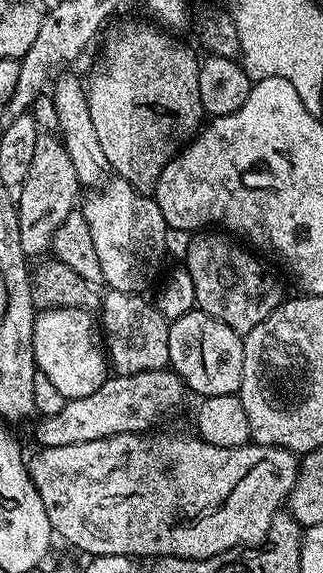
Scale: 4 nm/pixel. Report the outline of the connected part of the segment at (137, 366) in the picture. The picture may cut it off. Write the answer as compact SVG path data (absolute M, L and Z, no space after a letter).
M111 290L100 296L99 327L103 332L103 347L112 370L118 375L159 371L169 362L167 333L170 320L160 312L156 302L149 300L148 303L145 298L144 294L132 295Z

